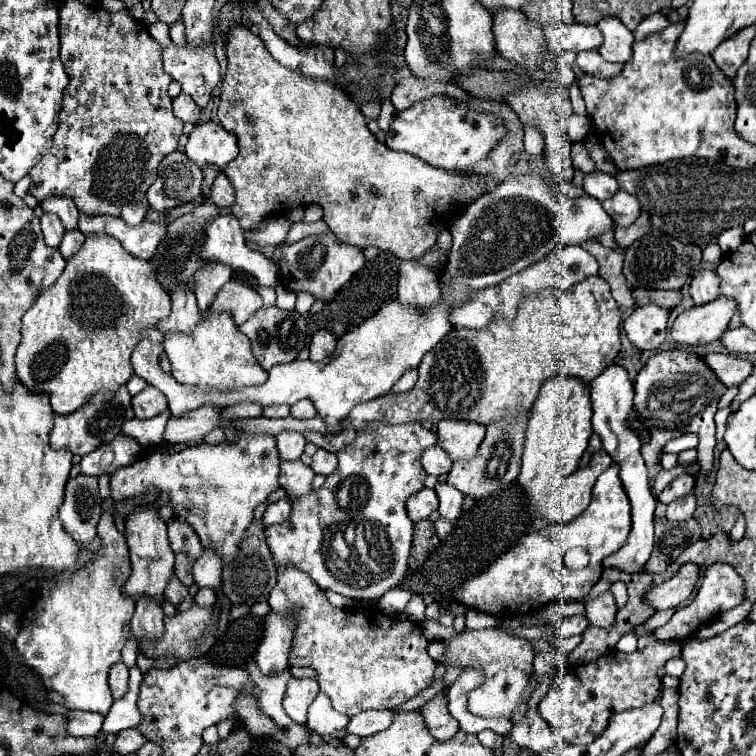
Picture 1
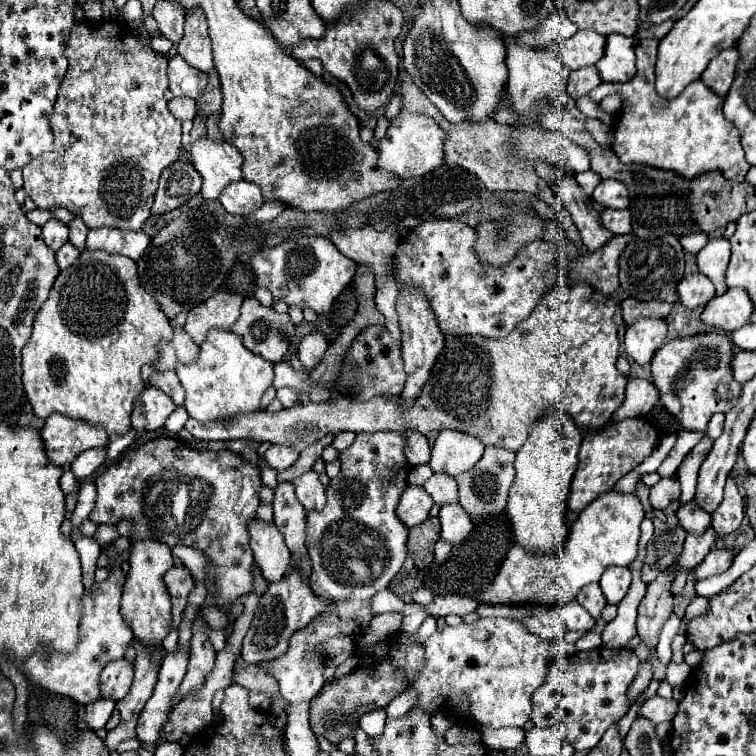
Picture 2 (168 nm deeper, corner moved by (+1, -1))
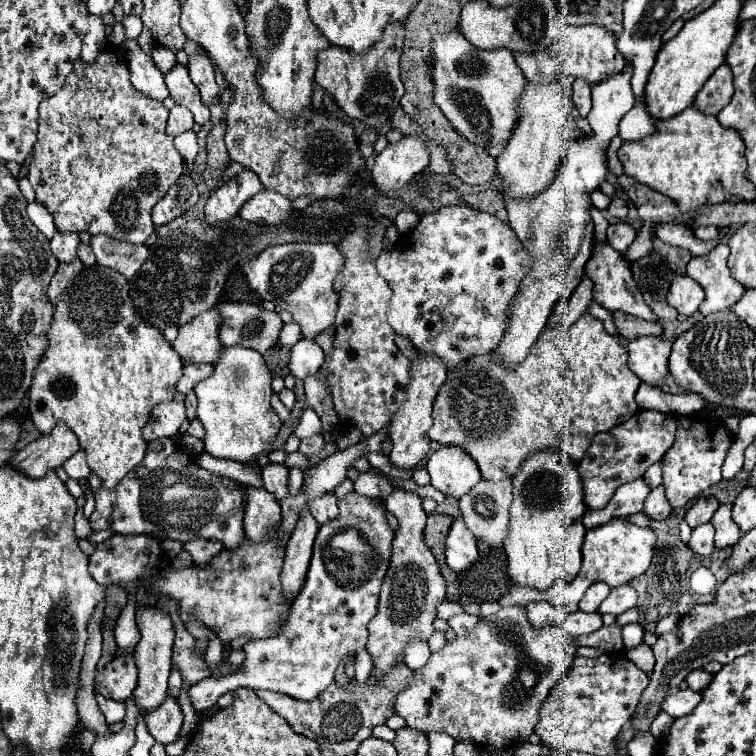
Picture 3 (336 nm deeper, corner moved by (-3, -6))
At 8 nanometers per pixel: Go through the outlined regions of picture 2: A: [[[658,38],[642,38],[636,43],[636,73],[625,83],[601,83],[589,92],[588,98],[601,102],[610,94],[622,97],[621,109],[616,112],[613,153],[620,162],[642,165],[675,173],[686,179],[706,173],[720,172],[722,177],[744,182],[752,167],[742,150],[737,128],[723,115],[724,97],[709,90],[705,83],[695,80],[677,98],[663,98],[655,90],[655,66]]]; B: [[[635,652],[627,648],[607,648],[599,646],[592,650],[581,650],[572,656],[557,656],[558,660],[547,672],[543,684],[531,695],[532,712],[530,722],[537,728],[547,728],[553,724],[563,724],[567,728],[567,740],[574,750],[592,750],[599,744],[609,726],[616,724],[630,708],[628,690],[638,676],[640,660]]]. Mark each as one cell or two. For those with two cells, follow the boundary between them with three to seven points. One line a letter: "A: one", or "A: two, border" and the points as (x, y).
A: one
B: one

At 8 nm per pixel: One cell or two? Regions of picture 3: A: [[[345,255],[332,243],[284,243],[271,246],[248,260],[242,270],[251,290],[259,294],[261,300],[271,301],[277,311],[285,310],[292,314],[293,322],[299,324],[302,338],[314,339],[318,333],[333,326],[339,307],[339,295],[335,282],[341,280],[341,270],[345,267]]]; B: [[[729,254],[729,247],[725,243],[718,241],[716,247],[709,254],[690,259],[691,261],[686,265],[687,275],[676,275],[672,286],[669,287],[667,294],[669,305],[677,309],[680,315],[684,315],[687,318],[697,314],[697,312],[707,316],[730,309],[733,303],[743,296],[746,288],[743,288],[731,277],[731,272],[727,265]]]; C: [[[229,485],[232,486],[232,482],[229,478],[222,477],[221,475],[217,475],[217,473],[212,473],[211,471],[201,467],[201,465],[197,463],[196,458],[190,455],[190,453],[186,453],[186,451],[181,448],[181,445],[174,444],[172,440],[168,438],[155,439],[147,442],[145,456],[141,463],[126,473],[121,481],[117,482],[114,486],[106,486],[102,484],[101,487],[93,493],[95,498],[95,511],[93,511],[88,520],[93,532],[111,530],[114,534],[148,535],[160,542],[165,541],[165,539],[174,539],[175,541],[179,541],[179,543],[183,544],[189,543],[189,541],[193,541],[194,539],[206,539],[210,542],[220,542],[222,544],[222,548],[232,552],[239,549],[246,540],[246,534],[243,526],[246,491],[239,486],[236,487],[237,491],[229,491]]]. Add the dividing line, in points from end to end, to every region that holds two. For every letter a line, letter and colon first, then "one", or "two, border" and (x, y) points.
A: one
B: two, border (686, 275), (690, 276), (704, 291), (704, 298), (698, 306), (699, 311)
C: one

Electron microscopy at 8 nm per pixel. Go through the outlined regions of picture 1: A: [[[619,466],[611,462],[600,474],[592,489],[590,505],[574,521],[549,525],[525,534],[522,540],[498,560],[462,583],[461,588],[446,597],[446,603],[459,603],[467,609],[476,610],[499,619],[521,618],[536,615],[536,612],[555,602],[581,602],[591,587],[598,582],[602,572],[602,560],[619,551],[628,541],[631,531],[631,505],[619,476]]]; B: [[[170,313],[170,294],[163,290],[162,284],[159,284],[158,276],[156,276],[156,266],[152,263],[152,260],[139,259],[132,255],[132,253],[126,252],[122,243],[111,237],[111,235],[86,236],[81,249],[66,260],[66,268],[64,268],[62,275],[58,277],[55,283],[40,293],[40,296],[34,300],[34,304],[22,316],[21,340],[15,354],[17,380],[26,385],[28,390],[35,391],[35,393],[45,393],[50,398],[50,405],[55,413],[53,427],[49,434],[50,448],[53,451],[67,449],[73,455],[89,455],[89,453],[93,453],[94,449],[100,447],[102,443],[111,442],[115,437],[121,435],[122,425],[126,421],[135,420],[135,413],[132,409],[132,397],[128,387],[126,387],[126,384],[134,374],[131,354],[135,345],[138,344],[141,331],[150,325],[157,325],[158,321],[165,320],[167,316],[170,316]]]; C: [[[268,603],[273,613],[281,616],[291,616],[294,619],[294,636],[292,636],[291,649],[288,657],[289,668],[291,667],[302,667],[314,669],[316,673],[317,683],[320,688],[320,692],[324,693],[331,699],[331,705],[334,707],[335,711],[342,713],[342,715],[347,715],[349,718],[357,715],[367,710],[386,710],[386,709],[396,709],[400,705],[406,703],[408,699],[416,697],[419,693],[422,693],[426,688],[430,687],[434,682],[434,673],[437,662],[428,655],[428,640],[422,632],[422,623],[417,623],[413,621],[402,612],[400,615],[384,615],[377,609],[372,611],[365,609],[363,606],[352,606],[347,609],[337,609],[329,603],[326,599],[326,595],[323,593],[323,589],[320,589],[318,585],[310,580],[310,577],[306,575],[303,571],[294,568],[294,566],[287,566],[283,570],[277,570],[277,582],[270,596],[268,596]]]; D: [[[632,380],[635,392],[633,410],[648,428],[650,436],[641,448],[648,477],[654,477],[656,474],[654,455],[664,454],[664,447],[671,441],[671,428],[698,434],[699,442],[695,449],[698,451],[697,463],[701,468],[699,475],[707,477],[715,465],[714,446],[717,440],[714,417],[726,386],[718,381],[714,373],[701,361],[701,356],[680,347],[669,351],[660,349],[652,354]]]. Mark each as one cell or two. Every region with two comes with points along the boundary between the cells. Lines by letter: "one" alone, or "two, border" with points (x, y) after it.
A: one
B: two, border (125, 384), (121, 384), (113, 391), (107, 388), (98, 390), (72, 412), (55, 414)
C: one
D: one

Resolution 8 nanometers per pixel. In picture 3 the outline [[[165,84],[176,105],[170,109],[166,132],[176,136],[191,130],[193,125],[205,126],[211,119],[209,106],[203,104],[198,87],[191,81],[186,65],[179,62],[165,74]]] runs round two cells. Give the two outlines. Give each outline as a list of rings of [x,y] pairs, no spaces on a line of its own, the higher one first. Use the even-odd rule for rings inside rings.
[[[179,62],[165,74],[165,84],[169,95],[176,104],[187,107],[197,125],[205,126],[211,119],[209,106],[203,104],[198,87],[191,81],[186,65]]]
[[[176,104],[170,109],[166,126],[167,134],[172,136],[179,135],[191,130],[193,125],[195,125],[195,120],[187,107]]]

